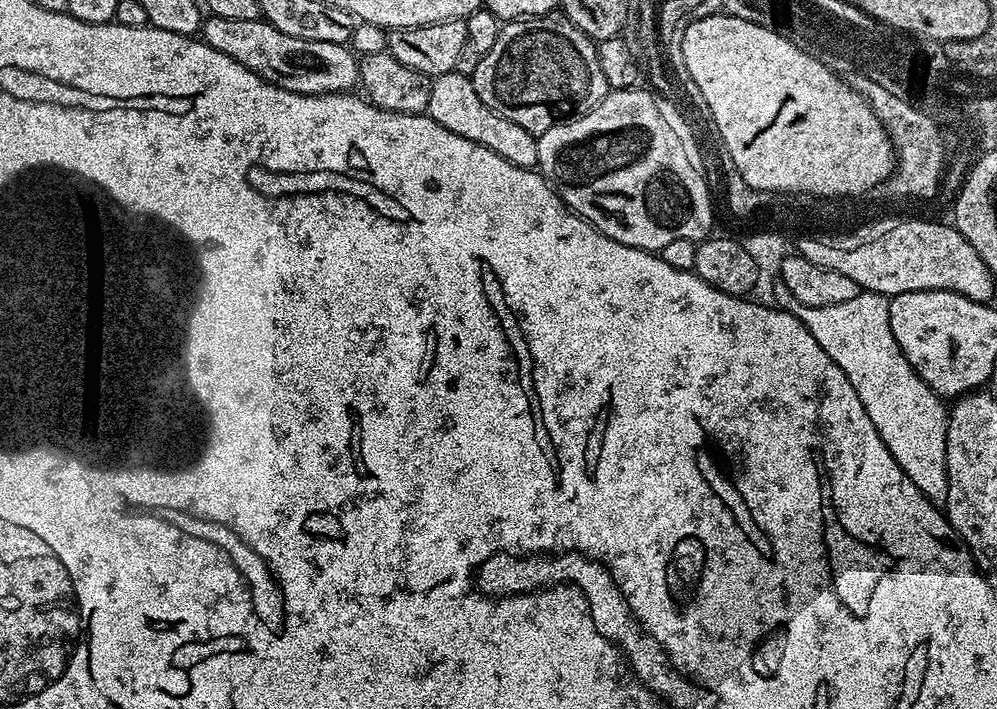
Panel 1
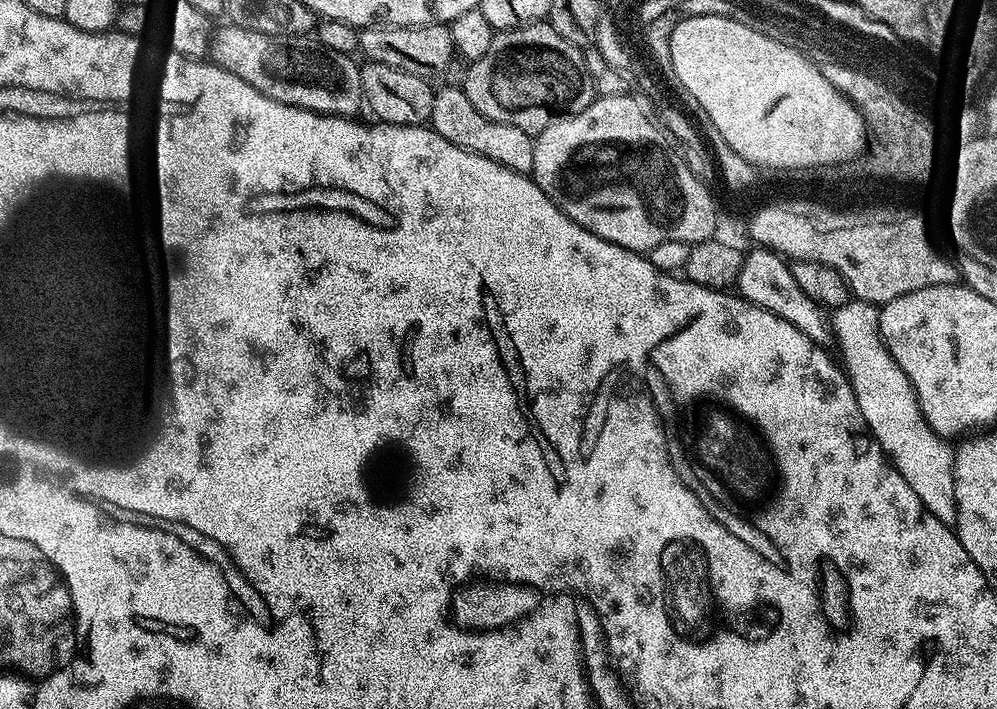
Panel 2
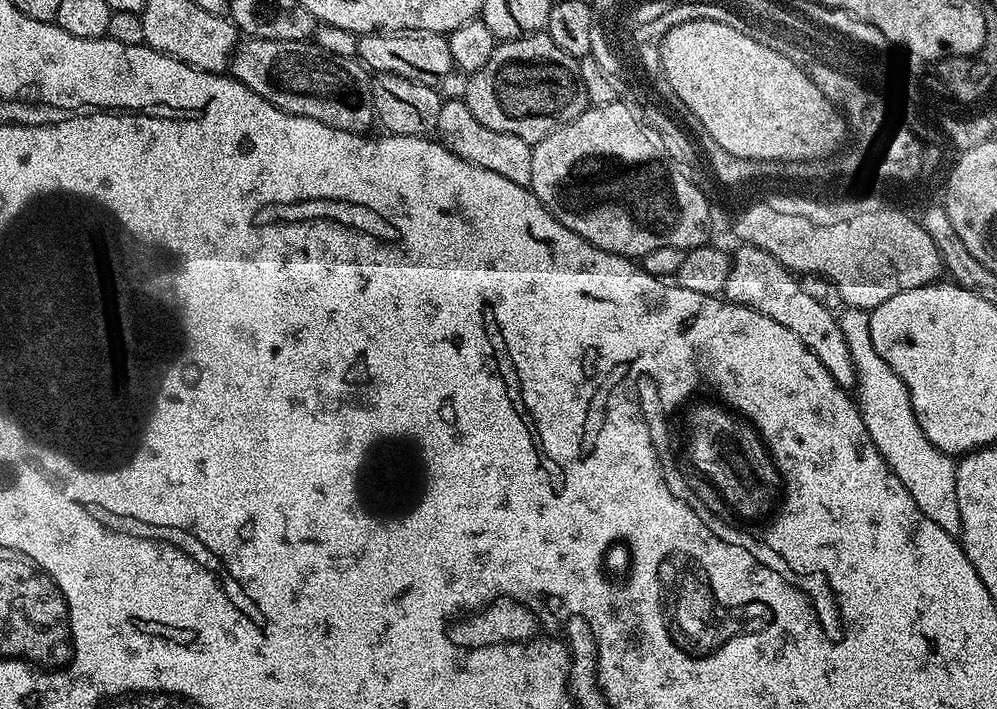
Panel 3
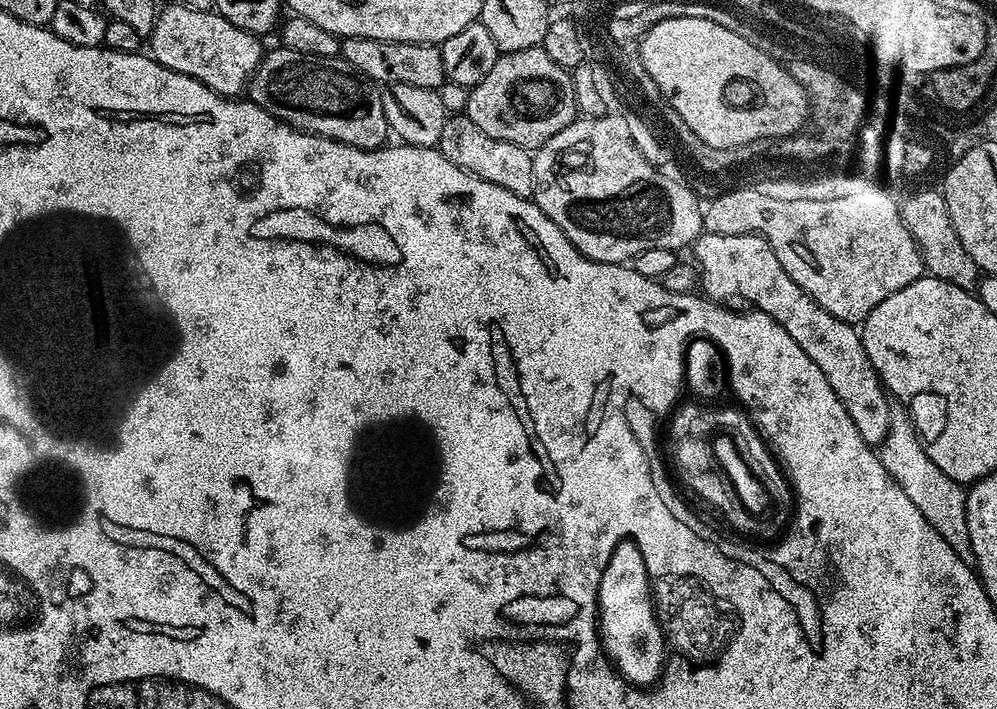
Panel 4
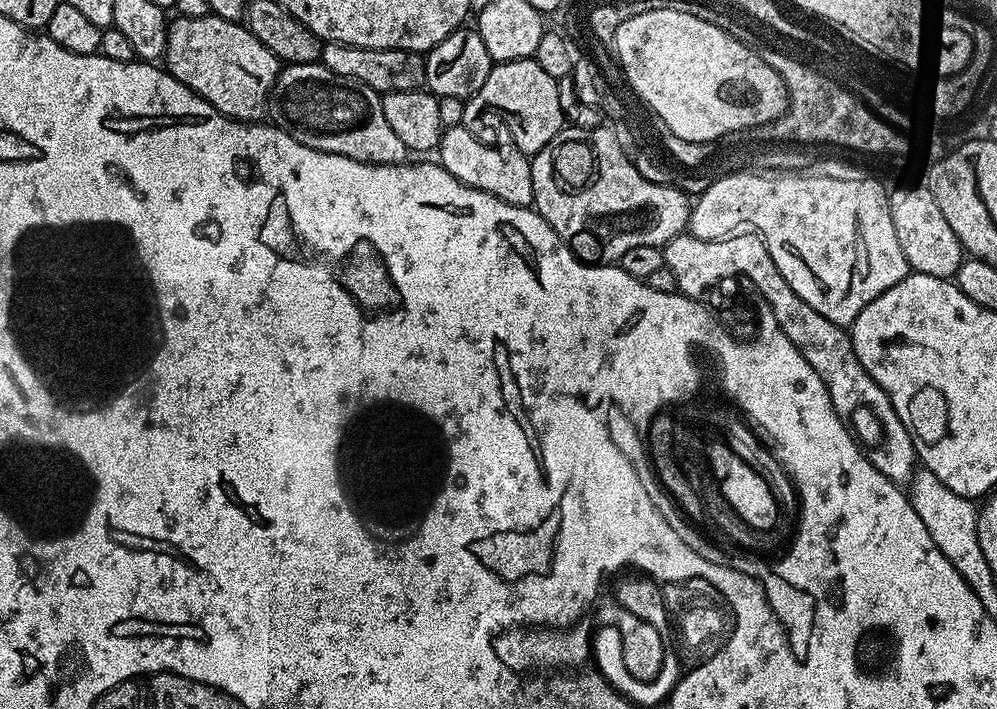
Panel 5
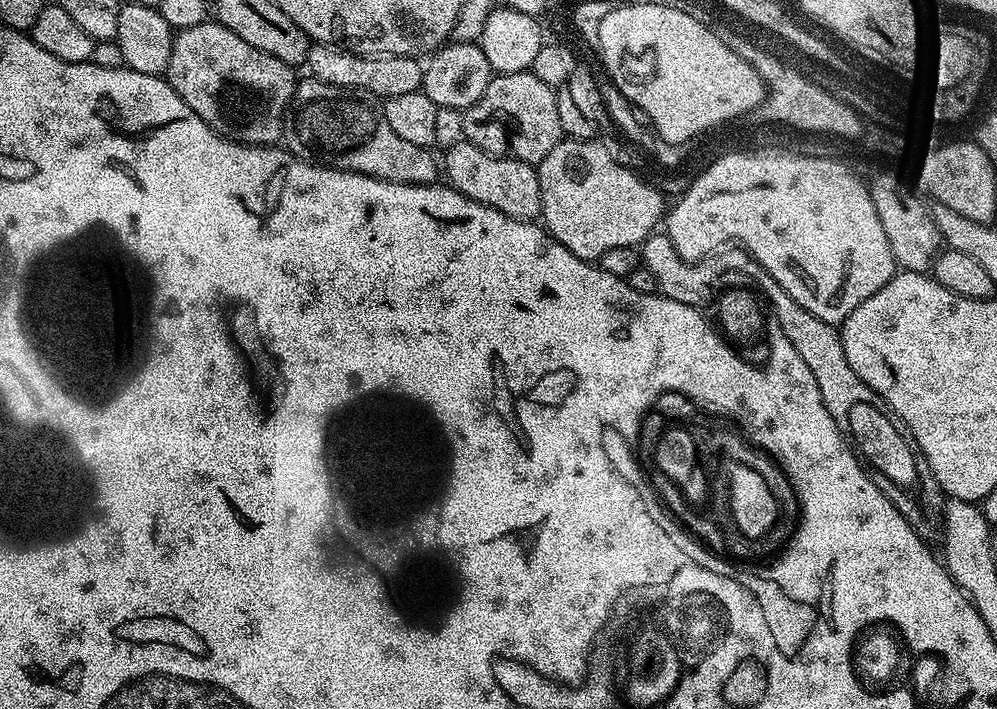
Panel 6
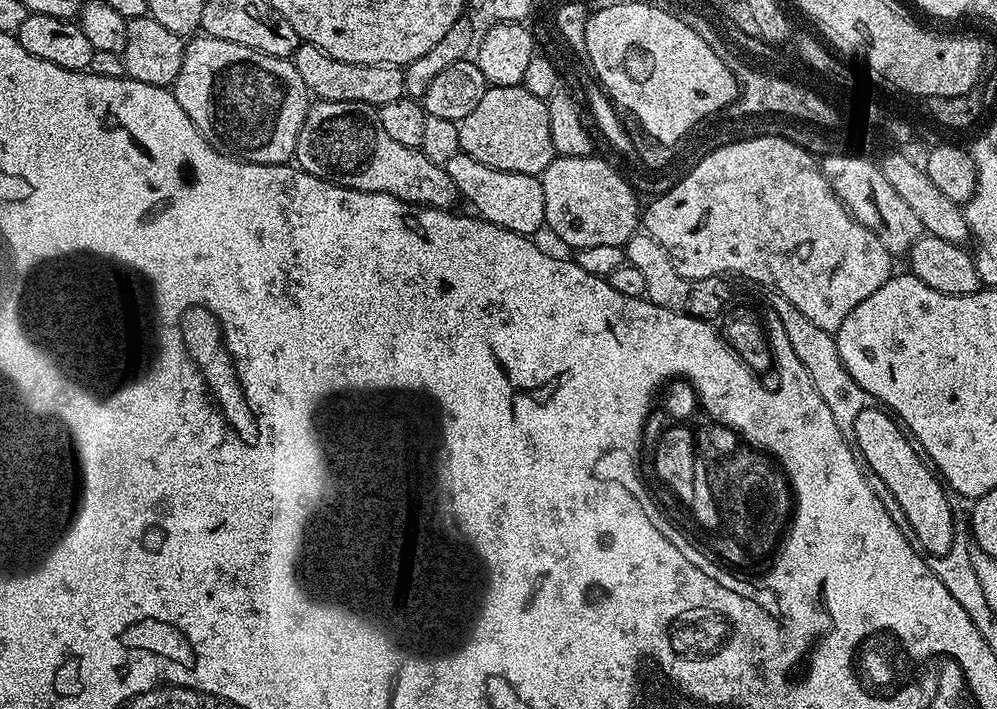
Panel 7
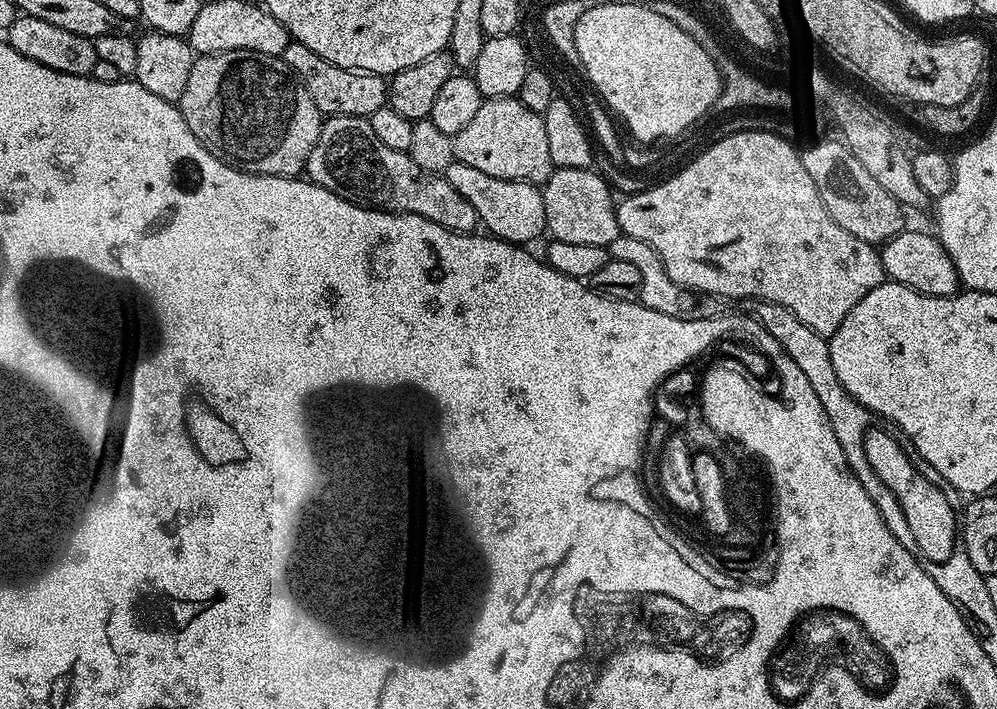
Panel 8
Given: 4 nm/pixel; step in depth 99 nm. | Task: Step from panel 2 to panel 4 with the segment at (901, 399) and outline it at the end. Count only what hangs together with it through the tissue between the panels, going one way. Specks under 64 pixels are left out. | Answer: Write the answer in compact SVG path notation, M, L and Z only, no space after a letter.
M896 406L891 411L888 433L878 446L882 466L886 466L890 478L894 478L894 482L898 482L902 490L906 490L906 498L910 498L910 502L914 502L914 506L922 510L922 518L926 518L926 522L930 522L930 526L934 526L934 530L938 530L938 534L942 534L942 538L950 542L952 549L963 560L971 561L972 547L970 530L966 526L965 489L958 481L951 480L946 474L942 474L938 466L934 466L930 454L926 454L920 436L912 425L908 409Z

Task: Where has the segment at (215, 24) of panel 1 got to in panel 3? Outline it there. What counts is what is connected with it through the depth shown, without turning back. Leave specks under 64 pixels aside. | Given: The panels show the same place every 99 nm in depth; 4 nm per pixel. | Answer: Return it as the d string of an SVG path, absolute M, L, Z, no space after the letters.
M248 38L235 49L230 72L235 79L240 80L250 90L254 90L254 94L266 98L266 102L270 102L275 108L282 109L283 112L314 118L338 130L364 134L369 131L367 128L374 124L372 97L369 95L370 80L367 75L364 77L351 72L344 64L347 63L341 57L322 50L315 42L308 40L282 42L281 40Z

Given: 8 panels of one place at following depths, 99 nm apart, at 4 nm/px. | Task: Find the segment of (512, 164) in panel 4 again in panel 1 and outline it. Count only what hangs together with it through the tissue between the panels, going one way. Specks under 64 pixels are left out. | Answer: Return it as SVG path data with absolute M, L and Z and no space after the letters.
M460 70L447 72L432 80L430 102L426 113L429 118L438 122L438 126L446 126L446 130L450 130L450 134L462 134L462 138L470 138L470 142L478 142L478 146L490 150L492 155L506 158L506 162L513 164L518 170L535 169L538 165L537 137L532 136L526 130L522 130L522 126L514 126L514 122L502 118L502 114L490 110L490 106L486 106L486 102L482 102L482 98L478 98L478 90L474 90L471 75L464 73L463 76L462 72Z

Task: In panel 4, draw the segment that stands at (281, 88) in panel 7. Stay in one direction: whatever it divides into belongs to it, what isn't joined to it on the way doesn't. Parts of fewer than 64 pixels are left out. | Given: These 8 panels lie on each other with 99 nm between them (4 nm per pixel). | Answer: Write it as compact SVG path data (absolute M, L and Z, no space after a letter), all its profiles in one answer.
M183 2L161 7L150 37L150 55L162 66L202 82L220 96L236 98L247 89L262 55L261 41L222 18L215 10L190 9Z

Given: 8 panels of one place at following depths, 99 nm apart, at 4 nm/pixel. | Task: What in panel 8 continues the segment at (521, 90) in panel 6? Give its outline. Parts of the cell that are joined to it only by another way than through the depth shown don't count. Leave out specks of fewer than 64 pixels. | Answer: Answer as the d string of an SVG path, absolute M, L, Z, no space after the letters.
M516 96L485 98L474 114L474 119L452 137L454 154L458 162L494 174L494 178L521 180L527 184L543 186L554 171L550 150L546 147L546 126L541 113L530 110Z

